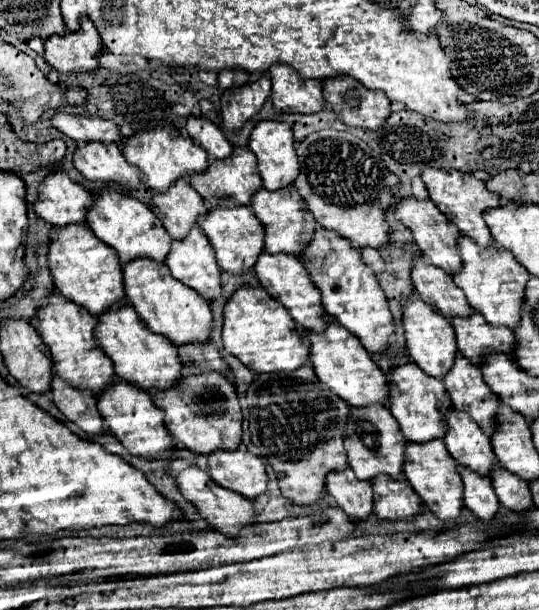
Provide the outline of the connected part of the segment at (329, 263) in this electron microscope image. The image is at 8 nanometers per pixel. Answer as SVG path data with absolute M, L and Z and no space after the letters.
M318 227L300 257L302 265L306 267L312 283L320 289L322 305L328 315L332 315L340 325L344 325L350 333L354 333L364 349L370 355L386 353L388 337L394 333L392 313L388 309L386 295L374 275L374 271L362 261L356 247L350 245L348 239L342 235Z

